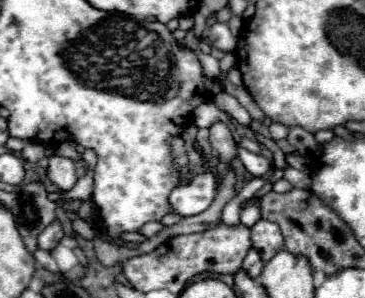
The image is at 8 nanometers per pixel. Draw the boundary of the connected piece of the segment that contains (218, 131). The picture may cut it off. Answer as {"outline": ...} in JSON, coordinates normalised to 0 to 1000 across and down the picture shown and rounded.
{"outline":[[[589,413],[578,419],[578,453],[573,453],[573,480],[584,493],[584,507],[595,513],[600,540],[616,554],[633,554],[649,527],[649,480],[633,453],[633,433],[616,413]]]}

